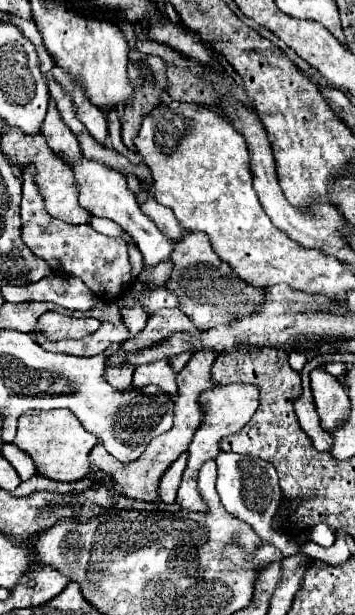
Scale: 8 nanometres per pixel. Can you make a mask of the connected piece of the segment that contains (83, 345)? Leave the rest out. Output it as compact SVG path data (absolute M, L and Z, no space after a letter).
M103 322L97 332L83 336L79 340L63 338L63 340L49 340L43 336L43 332L35 330L33 338L43 350L49 352L63 352L63 354L75 354L75 356L95 356L105 352L111 344L121 344L129 338L129 328L125 324L111 324Z

